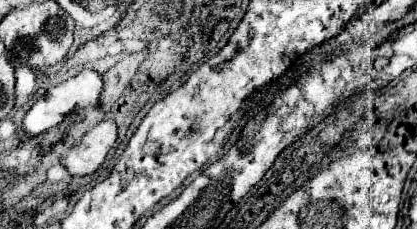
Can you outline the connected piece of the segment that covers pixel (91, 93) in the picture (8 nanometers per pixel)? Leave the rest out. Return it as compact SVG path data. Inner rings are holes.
M83 70L77 76L73 76L71 80L63 82L63 84L51 88L51 90L47 90L47 94L43 98L39 98L31 106L31 110L27 112L27 116L23 120L23 128L31 136L43 134L43 132L51 130L53 126L61 124L71 110L75 110L75 108L87 108L87 106L97 106L101 92L103 92L103 80L101 80L101 76L95 70Z

